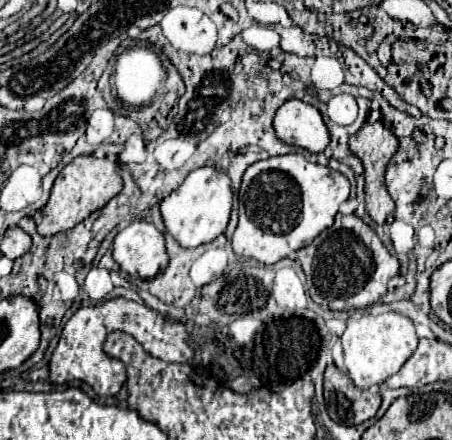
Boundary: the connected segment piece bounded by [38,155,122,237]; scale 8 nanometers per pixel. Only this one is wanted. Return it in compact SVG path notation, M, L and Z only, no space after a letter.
M92 155L76 157L56 177L48 205L42 209L42 221L38 225L38 233L44 237L50 237L60 231L72 229L74 225L84 221L90 213L102 209L120 191L122 191L122 177L120 177L116 163L108 159L92 157Z

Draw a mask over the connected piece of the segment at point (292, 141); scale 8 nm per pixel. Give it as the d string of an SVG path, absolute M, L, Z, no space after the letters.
M290 99L276 111L274 131L284 143L312 153L324 151L330 143L330 133L320 111L300 99Z

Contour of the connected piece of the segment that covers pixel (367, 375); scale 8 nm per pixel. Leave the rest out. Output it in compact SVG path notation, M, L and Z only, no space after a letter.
M362 311L358 315L352 315L346 321L346 331L340 337L344 347L344 359L346 359L346 371L352 377L354 385L360 389L368 389L372 385L384 383L390 375L394 375L408 357L416 351L418 335L414 331L414 325L408 317L400 313L368 313Z

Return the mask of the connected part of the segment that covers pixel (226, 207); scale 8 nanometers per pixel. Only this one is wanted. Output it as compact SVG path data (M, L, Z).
M216 167L194 169L184 183L160 203L160 211L166 231L176 237L180 245L198 247L208 243L226 231L232 211L232 181L226 171Z

